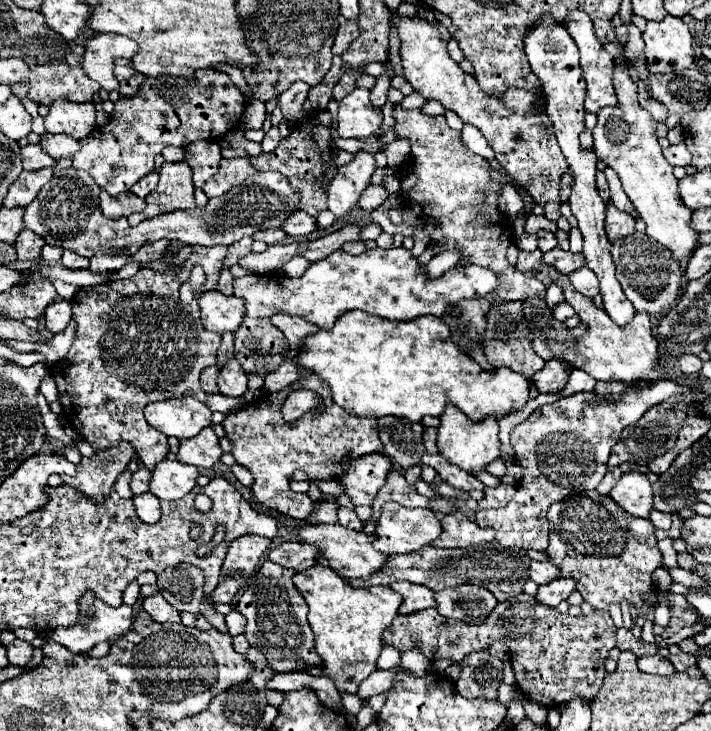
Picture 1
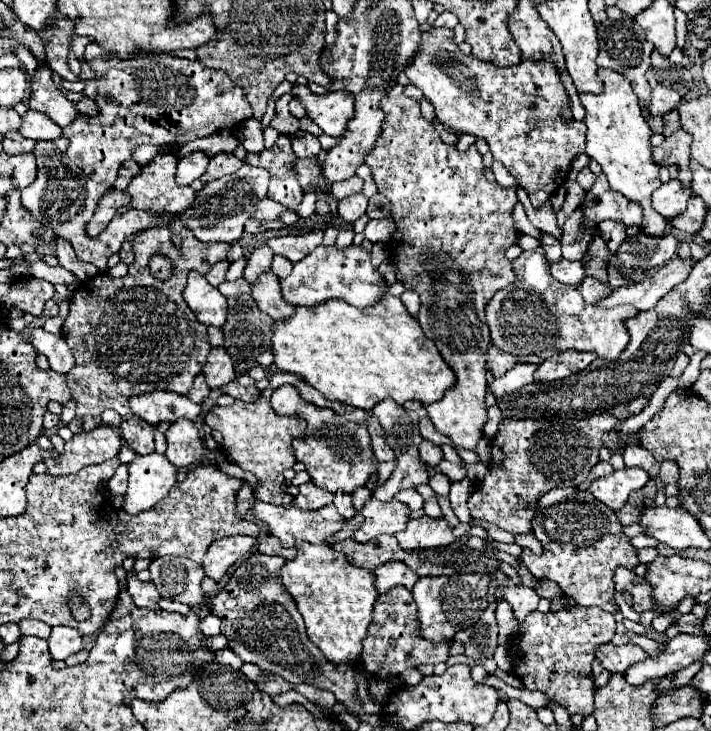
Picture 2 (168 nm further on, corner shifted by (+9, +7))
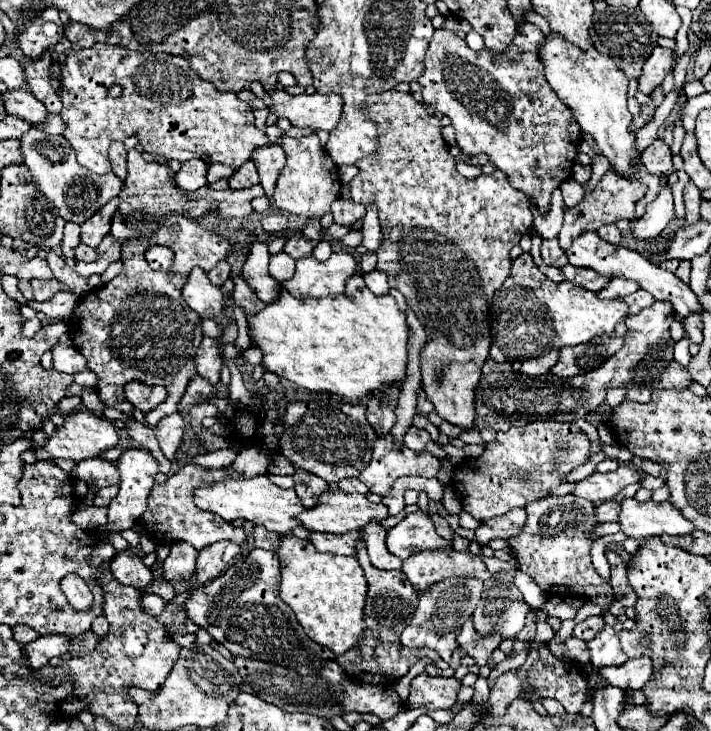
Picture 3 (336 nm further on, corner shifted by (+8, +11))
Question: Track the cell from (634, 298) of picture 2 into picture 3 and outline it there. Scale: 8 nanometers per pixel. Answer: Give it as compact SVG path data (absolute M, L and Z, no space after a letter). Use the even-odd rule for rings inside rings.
M642 289L636 291L636 293L630 293L624 297L624 303L628 305L628 315L636 315L640 313L642 309L646 309L648 305L654 303L654 297L650 293L644 293Z

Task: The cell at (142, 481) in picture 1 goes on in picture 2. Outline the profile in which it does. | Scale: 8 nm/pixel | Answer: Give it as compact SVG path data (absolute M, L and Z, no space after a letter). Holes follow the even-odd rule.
M119 465L119 469L115 471L115 475L111 477L107 489L109 495L125 495L127 493L127 477L129 477L129 467L127 465Z

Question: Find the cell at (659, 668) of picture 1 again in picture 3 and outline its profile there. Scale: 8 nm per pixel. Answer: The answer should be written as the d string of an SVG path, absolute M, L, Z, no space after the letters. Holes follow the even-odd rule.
M604 625L604 629L586 643L590 651L590 663L598 669L604 665L622 665L628 661L628 655L620 647L620 639L616 631L610 625Z

